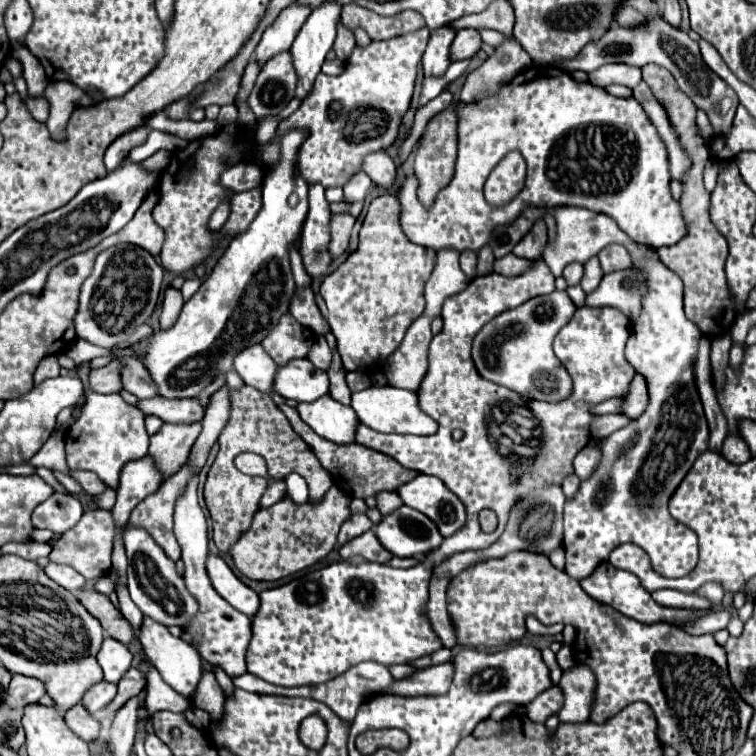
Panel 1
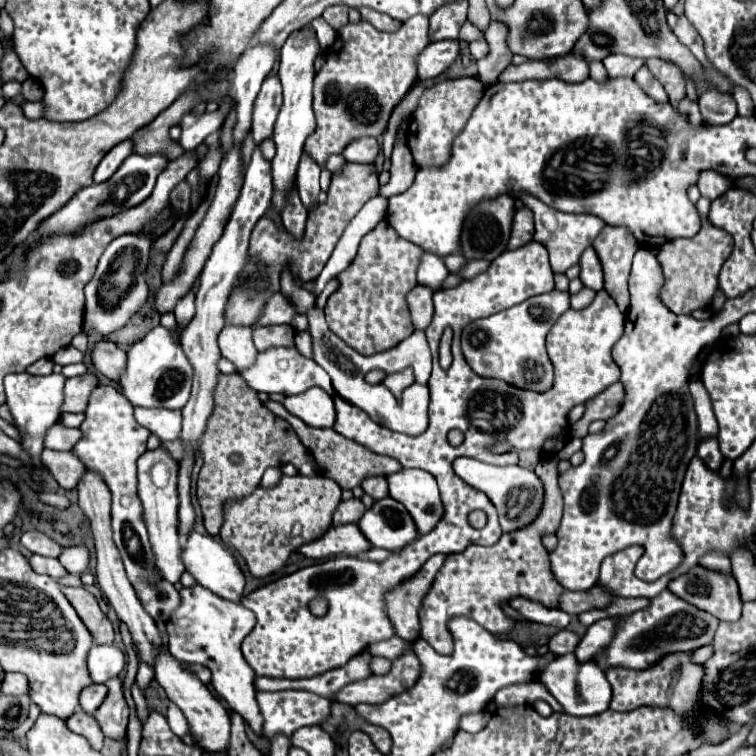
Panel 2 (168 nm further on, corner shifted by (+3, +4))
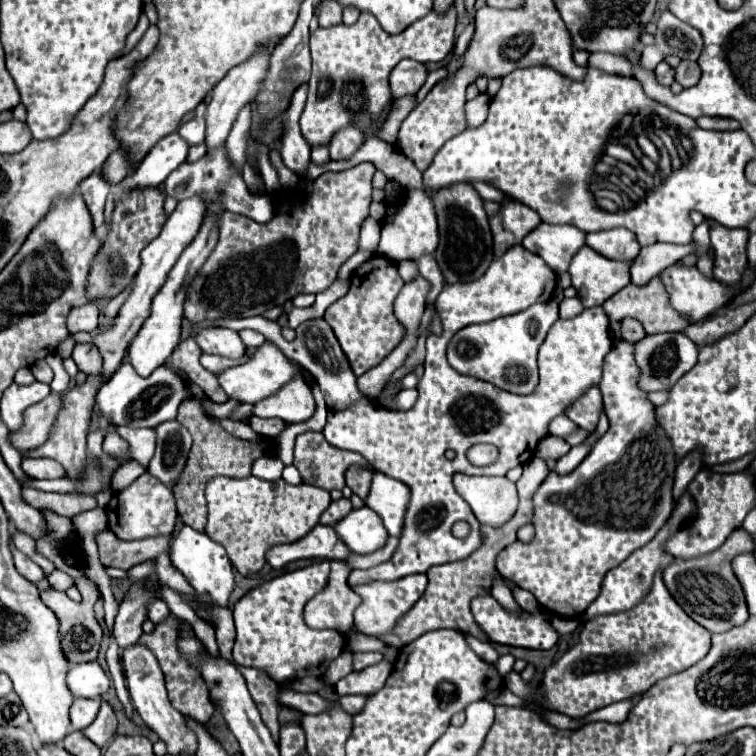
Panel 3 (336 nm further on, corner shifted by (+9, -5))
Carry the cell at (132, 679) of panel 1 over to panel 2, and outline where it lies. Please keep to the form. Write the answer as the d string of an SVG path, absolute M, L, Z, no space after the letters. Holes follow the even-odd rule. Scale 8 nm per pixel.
M118 677L110 679L106 683L108 687L108 695L104 699L104 703L96 709L94 717L102 729L102 733L110 739L118 739L122 741L124 735L126 735L126 725L128 725L128 715L130 715L130 709L128 709L128 703L124 699L124 693L122 693L122 683Z

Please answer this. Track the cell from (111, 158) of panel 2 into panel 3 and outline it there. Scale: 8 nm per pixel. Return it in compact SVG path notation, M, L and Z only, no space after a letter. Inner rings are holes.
M94 172L78 186L78 192L82 194L82 198L86 202L96 228L100 228L104 224L104 202L108 198L110 190L112 190L112 184L108 180L104 180L104 176L100 172Z

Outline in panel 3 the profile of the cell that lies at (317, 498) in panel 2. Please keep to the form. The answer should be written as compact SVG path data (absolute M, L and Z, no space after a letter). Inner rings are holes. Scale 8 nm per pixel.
M256 476L242 480L214 478L206 486L208 524L206 534L224 546L230 562L242 576L256 574L266 564L266 552L278 544L290 544L304 538L330 506L330 494L312 484L292 486L282 478L266 482Z

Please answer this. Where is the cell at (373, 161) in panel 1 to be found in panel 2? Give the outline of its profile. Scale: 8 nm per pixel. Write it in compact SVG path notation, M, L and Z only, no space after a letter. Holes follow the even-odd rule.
M374 137L354 139L352 143L346 145L342 155L346 161L352 161L352 163L374 163L378 155L378 143Z

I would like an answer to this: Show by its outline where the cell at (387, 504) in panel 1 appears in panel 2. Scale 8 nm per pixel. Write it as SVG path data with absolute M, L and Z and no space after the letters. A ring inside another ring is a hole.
M368 477L366 483L362 483L364 493L368 493L372 499L384 499L388 495L388 483L386 477Z

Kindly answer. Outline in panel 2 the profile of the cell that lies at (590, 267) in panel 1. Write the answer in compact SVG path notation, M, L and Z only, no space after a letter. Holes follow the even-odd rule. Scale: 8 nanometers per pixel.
M588 247L580 257L580 279L584 287L592 291L600 291L604 287L604 271L594 247Z

